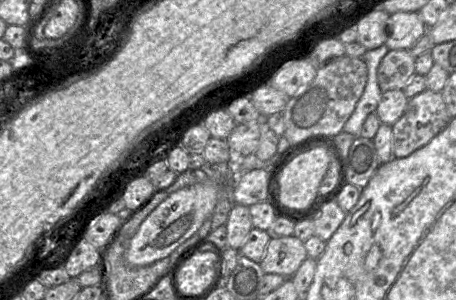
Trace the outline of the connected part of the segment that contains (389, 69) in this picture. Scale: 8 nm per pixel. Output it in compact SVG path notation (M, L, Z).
M389 50L378 66L377 81L382 92L403 90L414 74L415 58L408 50Z

